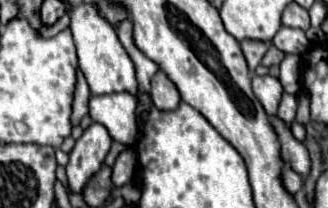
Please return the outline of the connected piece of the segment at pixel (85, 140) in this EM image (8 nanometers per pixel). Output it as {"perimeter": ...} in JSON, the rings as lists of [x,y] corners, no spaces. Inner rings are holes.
{"perimeter":[[[92,122],[76,140],[76,146],[70,152],[70,162],[66,166],[68,184],[72,192],[82,192],[86,180],[90,180],[94,172],[98,172],[110,144],[112,138],[108,130],[98,122]]]}

